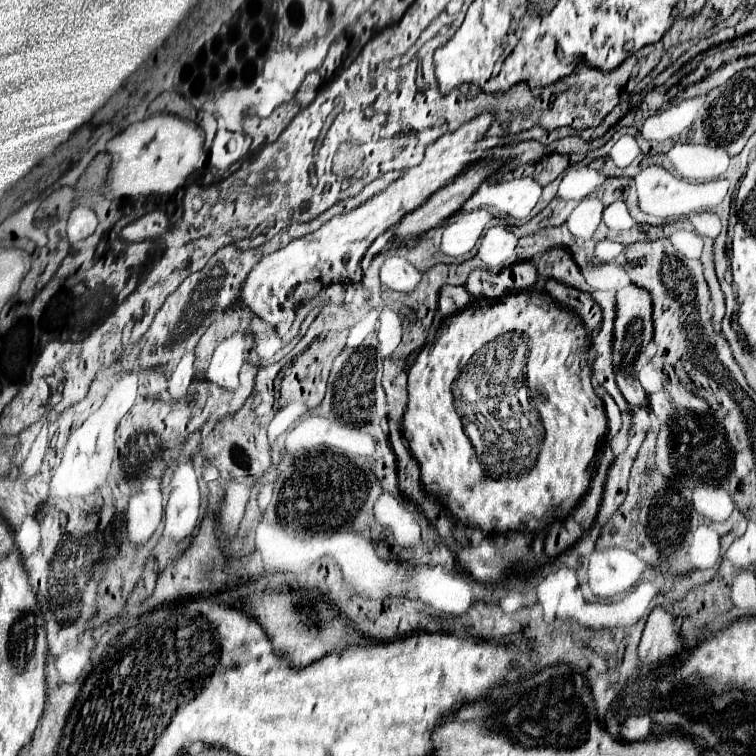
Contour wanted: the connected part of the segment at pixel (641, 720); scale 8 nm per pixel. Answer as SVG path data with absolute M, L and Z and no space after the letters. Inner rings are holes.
M634 715L634 717L628 717L620 729L620 737L624 741L644 741L646 737L650 737L652 733L652 721L648 715Z

